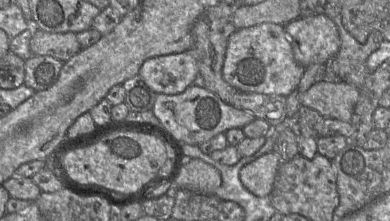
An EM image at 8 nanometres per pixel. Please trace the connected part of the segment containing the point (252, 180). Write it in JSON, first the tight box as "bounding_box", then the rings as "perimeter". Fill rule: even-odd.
{"bounding_box":[240,152,281,196],"perimeter":[[[276,152],[266,153],[240,170],[240,181],[253,195],[270,196],[280,165],[281,162]]]}

